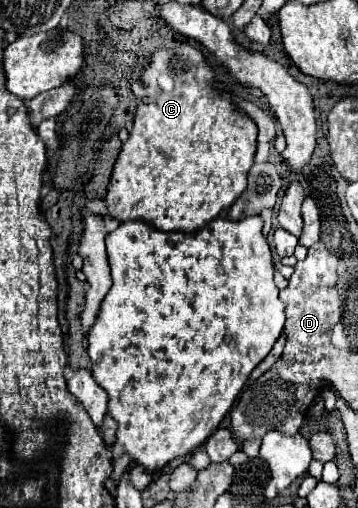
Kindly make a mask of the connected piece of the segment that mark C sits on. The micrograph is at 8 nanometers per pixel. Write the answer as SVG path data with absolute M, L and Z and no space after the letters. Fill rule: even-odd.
M187 42L173 50L161 48L151 54L149 66L131 82L137 110L133 130L119 152L105 196L111 218L121 222L145 220L167 232L193 232L219 216L223 208L229 208L239 198L239 192L243 192L247 186L247 172L253 166L253 156L257 150L257 126L247 114L237 110L235 102L221 96L213 84L213 68L207 64L201 50Z

